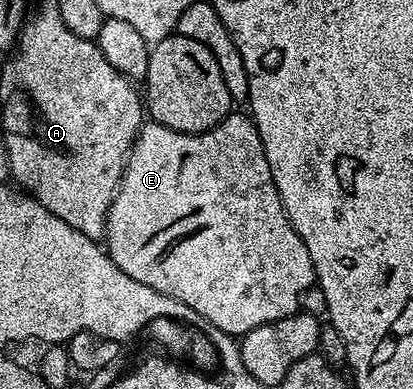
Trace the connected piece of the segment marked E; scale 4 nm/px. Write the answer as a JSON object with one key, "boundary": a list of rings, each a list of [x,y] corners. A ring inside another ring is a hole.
{"boundary":[[[231,113],[220,125],[211,131],[201,131],[198,135],[180,133],[176,129],[168,129],[153,121],[143,122],[138,136],[134,139],[134,147],[126,160],[126,169],[122,172],[122,184],[118,186],[116,197],[110,206],[106,218],[106,234],[104,247],[112,262],[118,266],[132,281],[140,281],[140,285],[148,285],[148,289],[156,289],[156,293],[164,293],[164,297],[172,297],[188,309],[200,313],[204,321],[216,325],[225,335],[241,337],[252,329],[264,325],[268,321],[280,321],[289,315],[299,314],[302,294],[311,286],[315,286],[314,266],[312,257],[308,257],[308,249],[304,241],[296,233],[286,215],[284,205],[280,201],[280,193],[272,181],[272,169],[268,169],[268,157],[264,157],[264,145],[260,141],[260,133],[249,114]]]}

